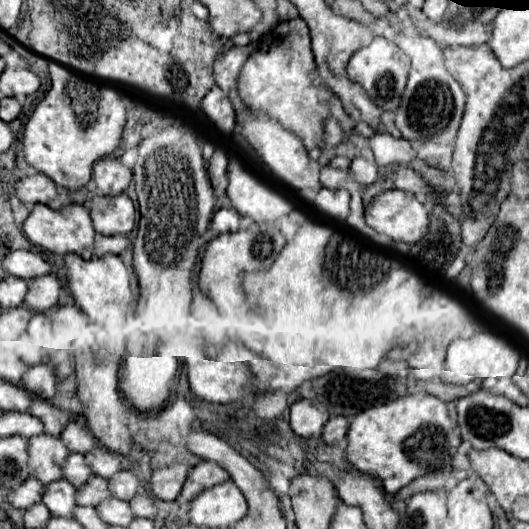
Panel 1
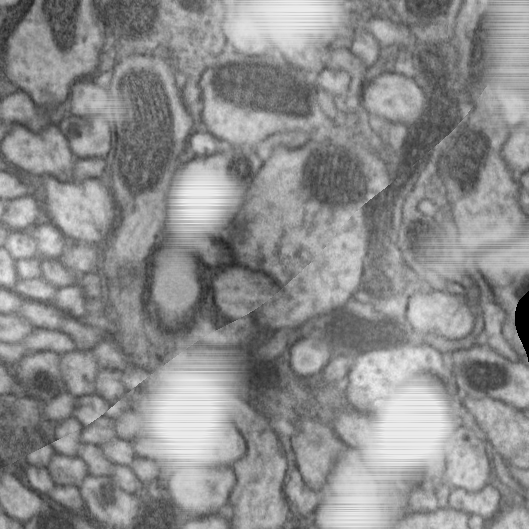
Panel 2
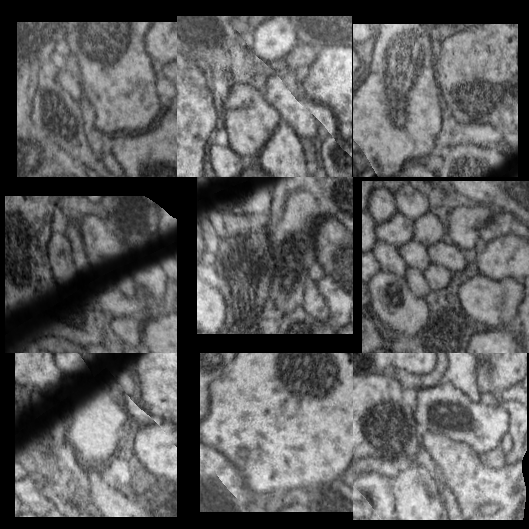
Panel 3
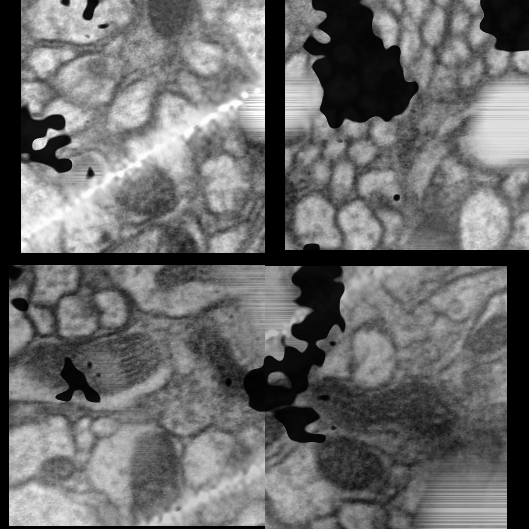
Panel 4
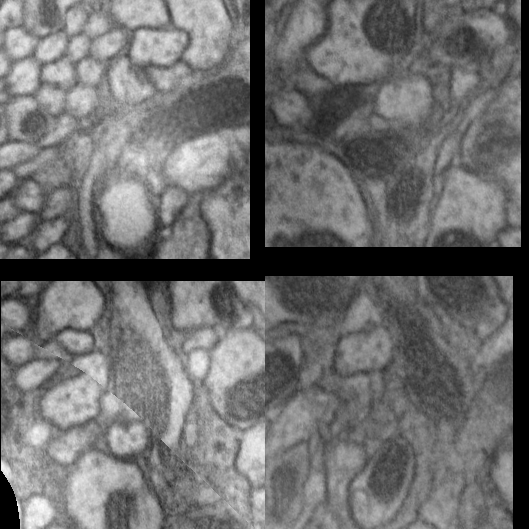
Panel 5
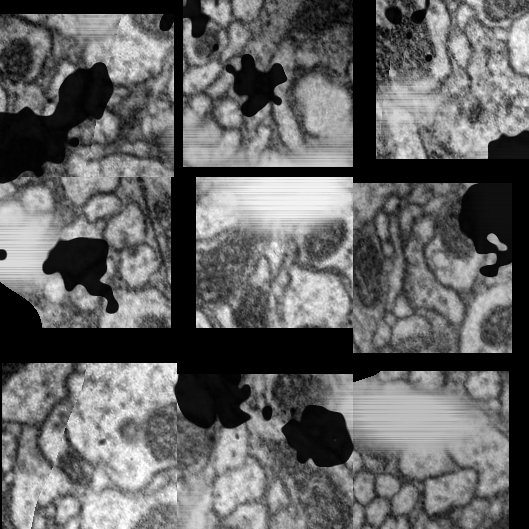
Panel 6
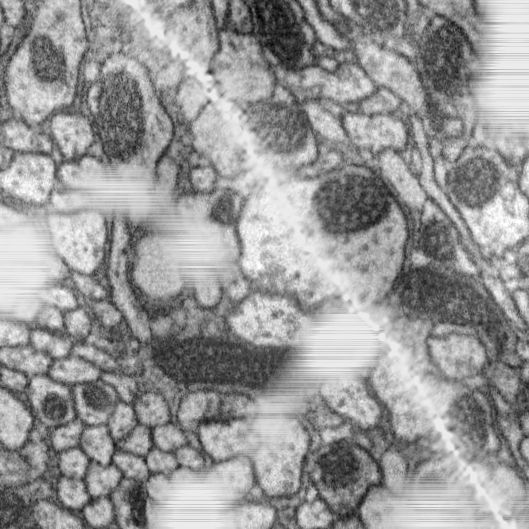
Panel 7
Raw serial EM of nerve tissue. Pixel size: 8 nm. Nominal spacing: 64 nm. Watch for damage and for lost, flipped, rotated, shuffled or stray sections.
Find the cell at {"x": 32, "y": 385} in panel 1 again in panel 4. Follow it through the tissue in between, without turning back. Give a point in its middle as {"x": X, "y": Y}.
{"x": 453, "y": 50}

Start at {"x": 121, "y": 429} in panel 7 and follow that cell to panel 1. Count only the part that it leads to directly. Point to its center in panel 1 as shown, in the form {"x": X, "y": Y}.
{"x": 74, "y": 469}

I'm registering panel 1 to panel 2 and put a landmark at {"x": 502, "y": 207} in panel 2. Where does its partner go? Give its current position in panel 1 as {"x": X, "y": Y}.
{"x": 528, "y": 307}

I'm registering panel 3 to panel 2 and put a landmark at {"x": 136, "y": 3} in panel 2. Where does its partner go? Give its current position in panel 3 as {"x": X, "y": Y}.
{"x": 476, "y": 93}

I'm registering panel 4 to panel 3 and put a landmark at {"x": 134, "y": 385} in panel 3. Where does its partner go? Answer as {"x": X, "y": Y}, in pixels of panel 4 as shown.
{"x": 16, "y": 417}

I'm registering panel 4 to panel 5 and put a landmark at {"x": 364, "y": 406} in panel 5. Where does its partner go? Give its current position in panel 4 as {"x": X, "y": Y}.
{"x": 426, "y": 333}

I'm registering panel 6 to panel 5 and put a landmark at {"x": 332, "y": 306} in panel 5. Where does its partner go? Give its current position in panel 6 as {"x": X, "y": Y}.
{"x": 195, "y": 452}

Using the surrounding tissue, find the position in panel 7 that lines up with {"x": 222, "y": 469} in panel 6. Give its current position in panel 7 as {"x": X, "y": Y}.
{"x": 374, "y": 157}

